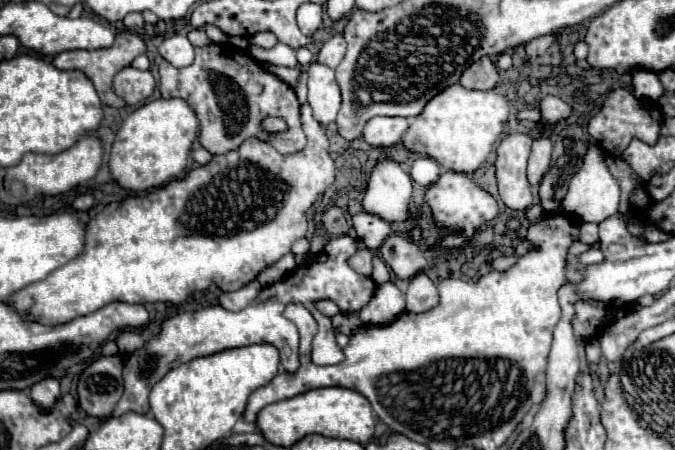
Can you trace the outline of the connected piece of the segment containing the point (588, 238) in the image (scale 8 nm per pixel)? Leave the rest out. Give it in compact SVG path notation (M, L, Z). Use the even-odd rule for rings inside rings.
M582 222L580 224L580 240L584 244L594 246L598 242L598 226L596 224L588 224L588 222Z

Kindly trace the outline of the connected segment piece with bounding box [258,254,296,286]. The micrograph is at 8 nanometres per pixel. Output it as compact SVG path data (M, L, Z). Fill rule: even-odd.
M288 254L288 256L284 256L280 262L272 264L272 268L266 268L264 272L260 272L258 282L260 282L262 286L268 286L268 284L272 284L272 282L282 280L282 278L284 278L284 274L286 274L286 272L292 272L294 268L296 268L294 254ZM288 260L290 260L290 262L288 262Z

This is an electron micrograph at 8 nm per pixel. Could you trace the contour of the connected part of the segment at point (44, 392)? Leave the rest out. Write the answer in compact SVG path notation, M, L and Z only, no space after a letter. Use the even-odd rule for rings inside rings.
M48 376L48 380L40 380L40 384L32 386L30 396L38 408L52 408L60 398L60 380L52 376Z

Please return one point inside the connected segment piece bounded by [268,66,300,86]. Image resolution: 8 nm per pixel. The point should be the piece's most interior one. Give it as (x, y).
(289, 75)

